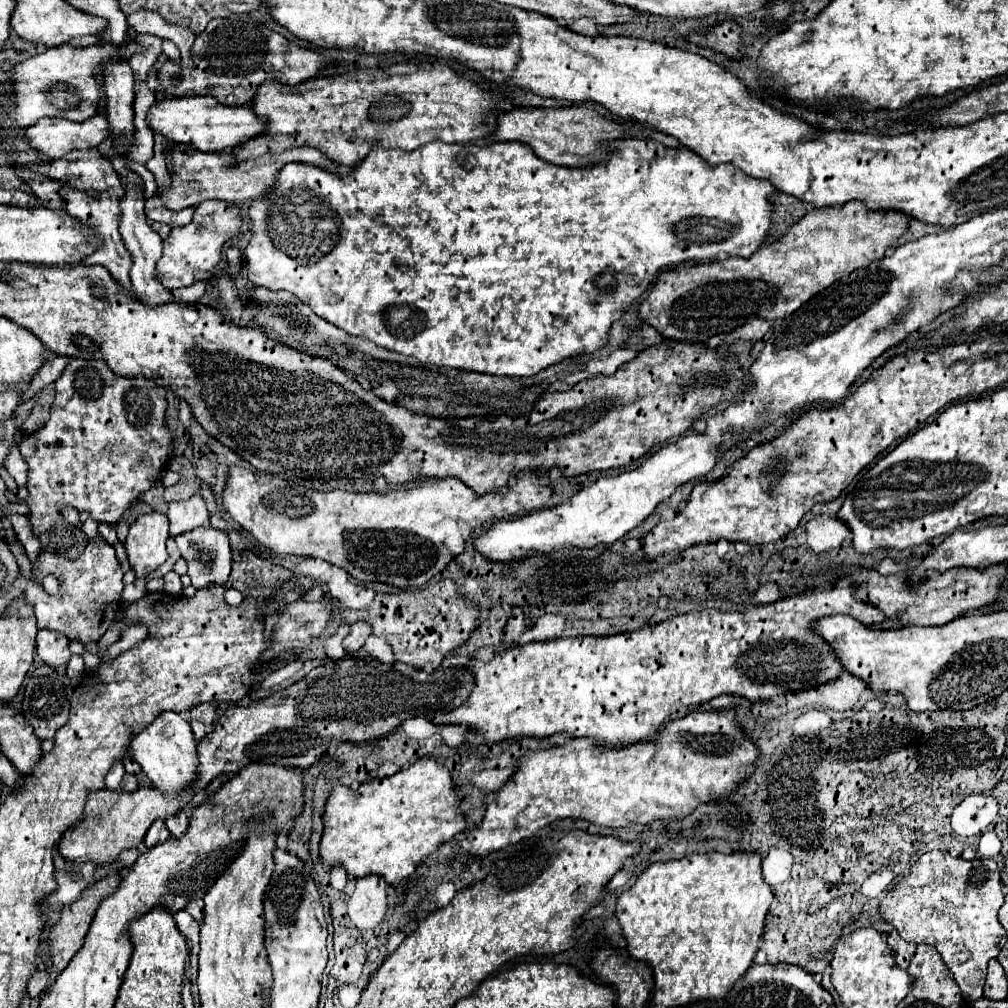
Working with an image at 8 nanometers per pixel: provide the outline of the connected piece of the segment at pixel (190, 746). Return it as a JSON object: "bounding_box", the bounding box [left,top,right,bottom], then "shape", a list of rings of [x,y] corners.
{"bounding_box":[129,712,197,794],"shape":[[[161,712],[145,730],[135,734],[129,744],[133,760],[139,762],[141,770],[149,776],[153,786],[165,794],[181,792],[197,774],[197,750],[191,726],[177,712]]]}

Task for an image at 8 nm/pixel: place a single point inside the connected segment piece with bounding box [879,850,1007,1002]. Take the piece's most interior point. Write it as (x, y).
(951, 904)

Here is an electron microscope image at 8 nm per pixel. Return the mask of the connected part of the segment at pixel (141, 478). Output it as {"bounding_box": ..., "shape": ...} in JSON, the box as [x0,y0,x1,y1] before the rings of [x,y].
{"bounding_box":[19,360,171,534],"shape":[[[69,360],[69,366],[55,382],[51,418],[45,428],[25,436],[19,444],[21,456],[29,466],[27,504],[31,508],[29,520],[35,534],[45,532],[61,516],[65,504],[87,512],[97,522],[117,524],[123,510],[161,478],[161,470],[171,456],[171,434],[163,418],[167,408],[165,394],[167,390],[163,386],[157,386],[145,376],[117,376],[103,360]]]}

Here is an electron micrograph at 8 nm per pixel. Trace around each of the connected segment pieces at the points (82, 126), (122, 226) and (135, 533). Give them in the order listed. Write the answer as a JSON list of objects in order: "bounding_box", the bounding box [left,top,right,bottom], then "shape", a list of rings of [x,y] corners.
[{"bounding_box":[25,116,109,158],"shape":[[[93,116],[85,122],[73,122],[65,118],[41,118],[35,126],[25,130],[29,144],[49,158],[63,158],[71,150],[97,148],[101,140],[109,136],[109,124],[105,116]]]},{"bounding_box":[119,184,173,306],"shape":[[[127,184],[125,186],[125,196],[119,200],[119,208],[121,208],[121,218],[119,218],[119,232],[125,240],[127,250],[133,256],[133,268],[131,268],[131,284],[133,284],[133,294],[139,298],[139,302],[147,304],[147,306],[161,306],[167,302],[173,302],[173,294],[163,288],[155,278],[155,264],[161,258],[161,238],[159,234],[149,226],[147,216],[145,216],[145,198],[143,198],[143,186],[137,184]]]},{"bounding_box":[125,512,169,578],"shape":[[[161,512],[139,514],[129,526],[125,550],[137,578],[147,576],[167,560],[165,542],[169,538],[169,522]]]}]

